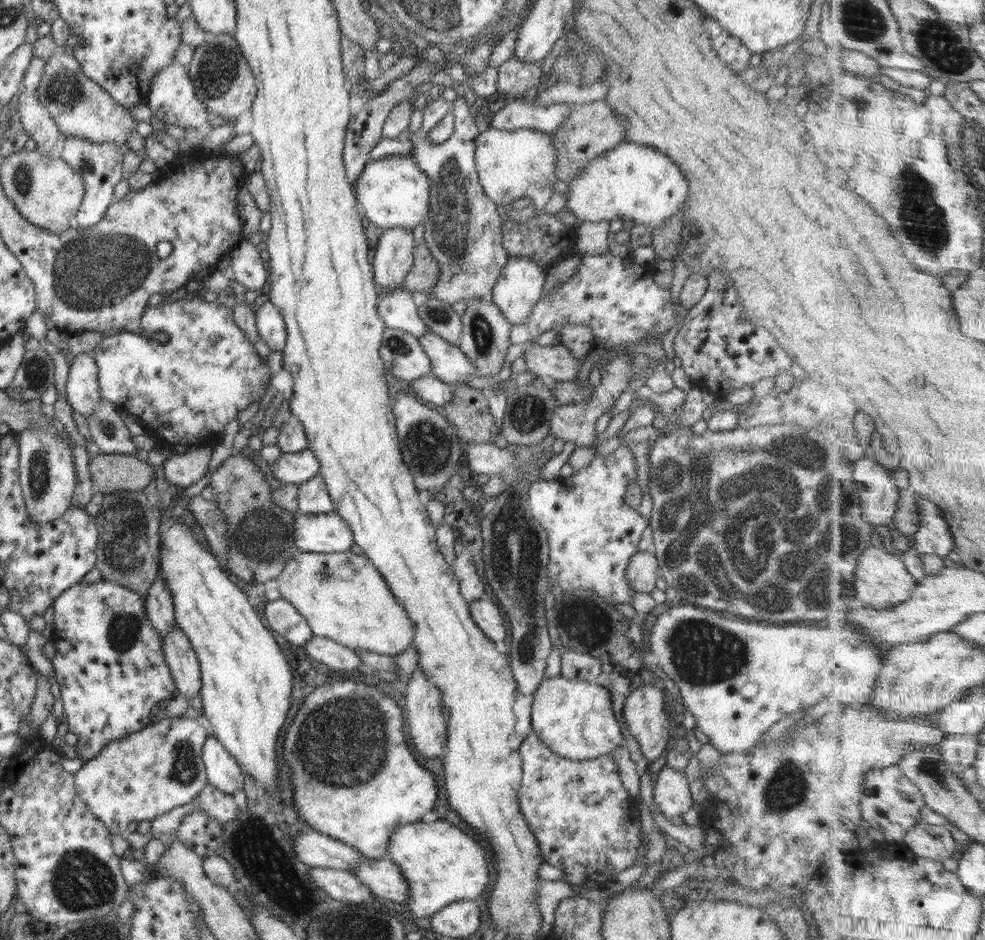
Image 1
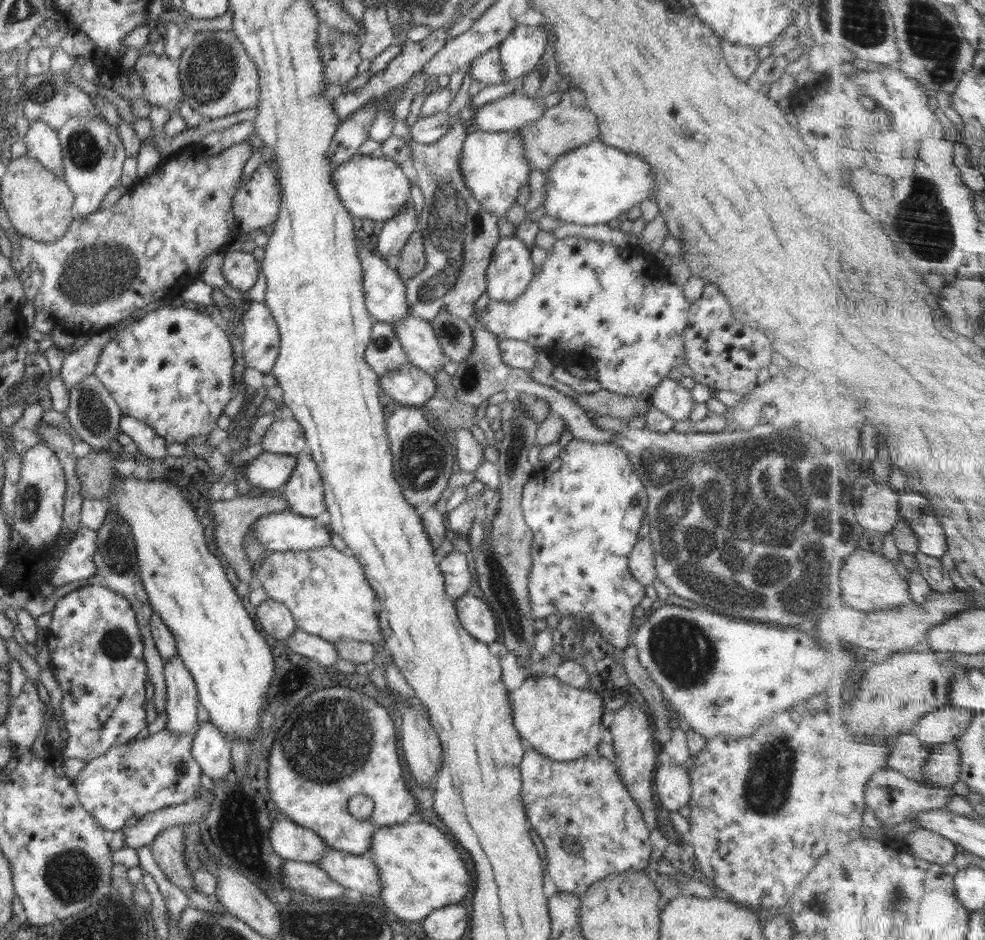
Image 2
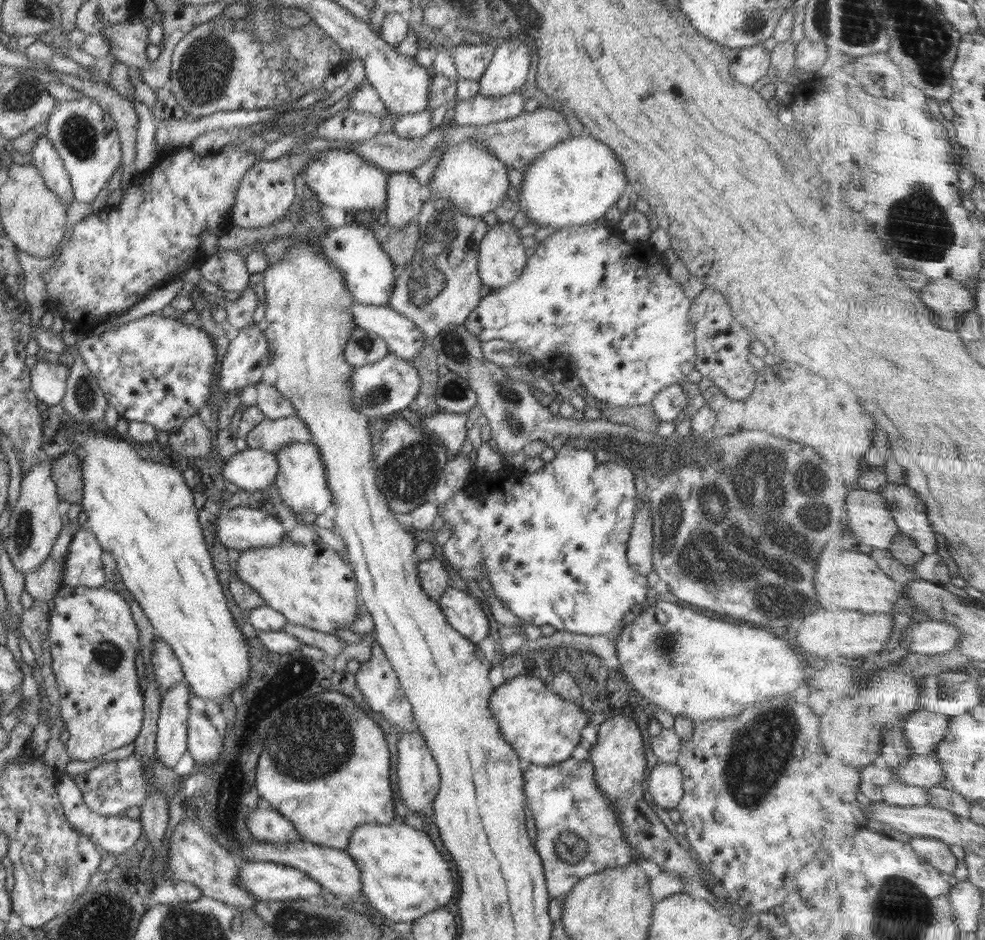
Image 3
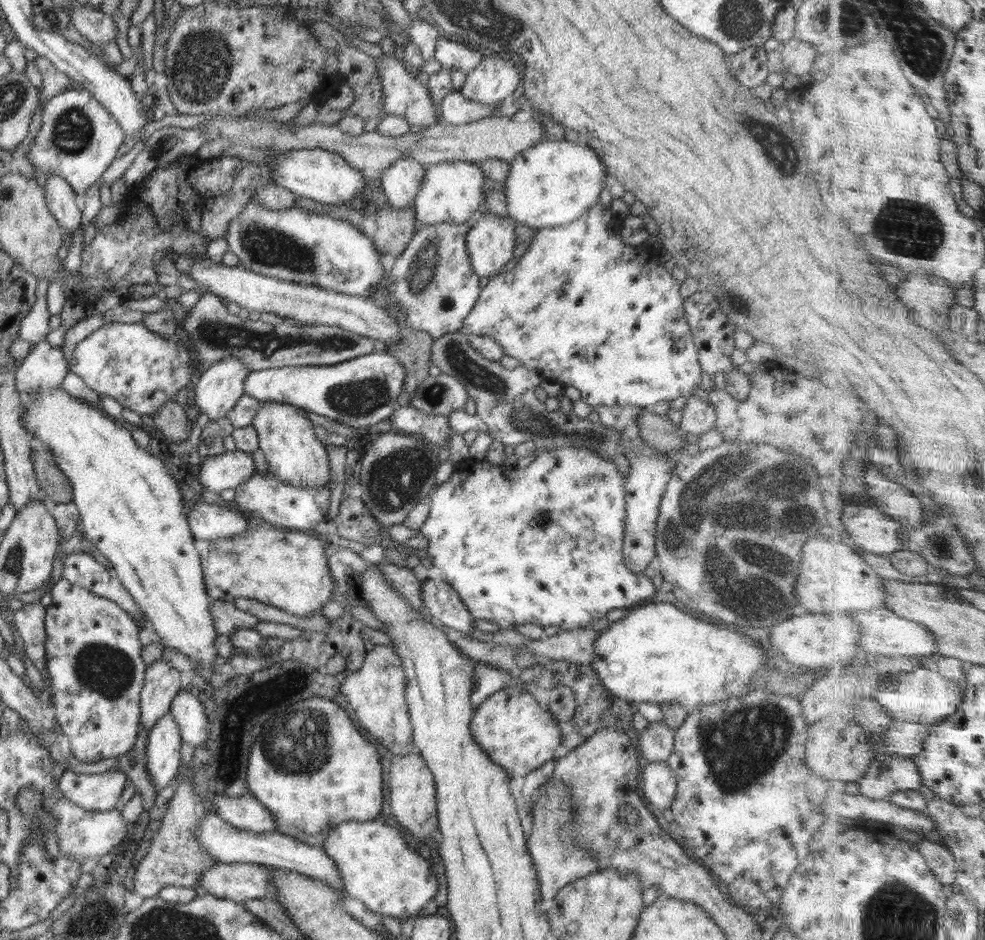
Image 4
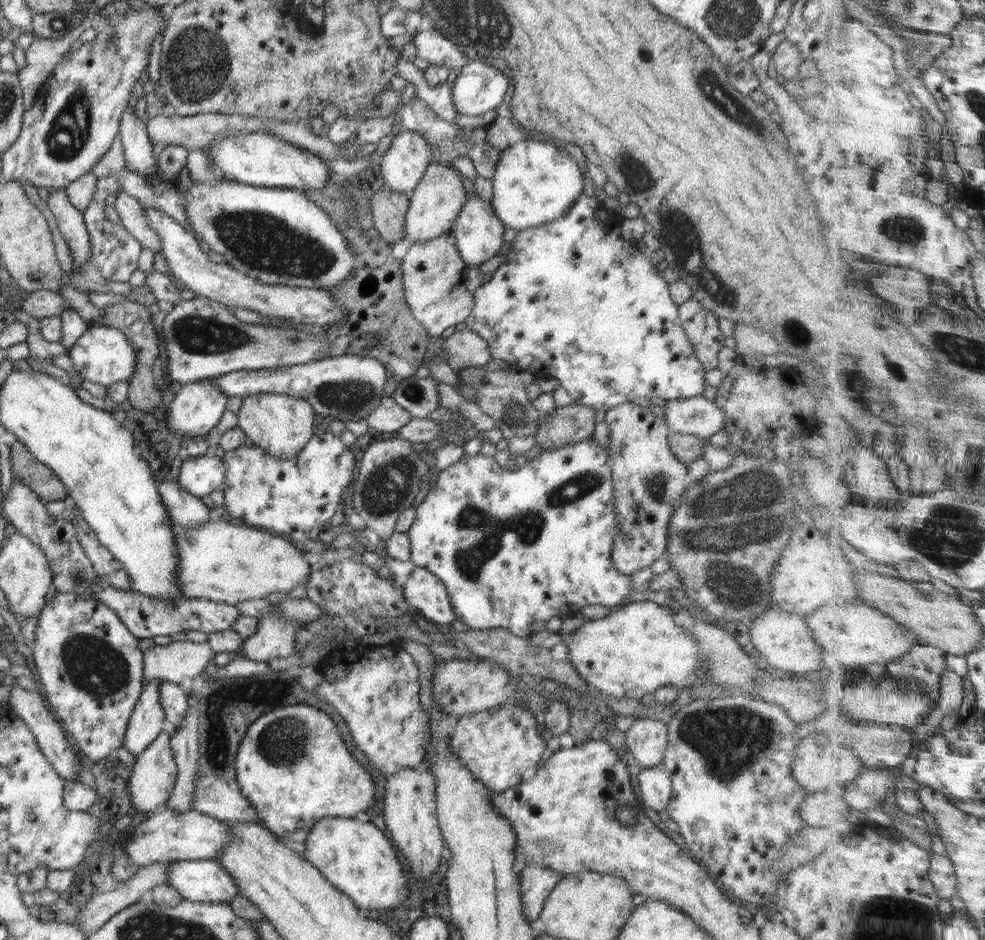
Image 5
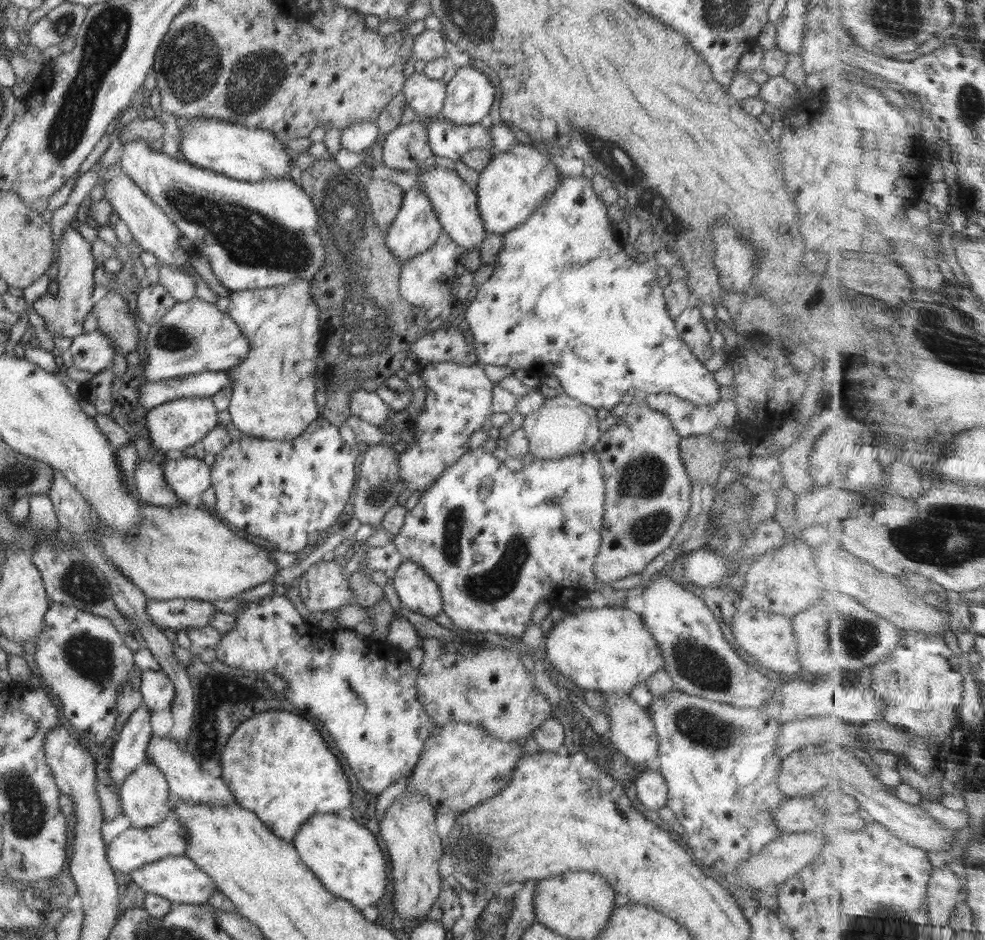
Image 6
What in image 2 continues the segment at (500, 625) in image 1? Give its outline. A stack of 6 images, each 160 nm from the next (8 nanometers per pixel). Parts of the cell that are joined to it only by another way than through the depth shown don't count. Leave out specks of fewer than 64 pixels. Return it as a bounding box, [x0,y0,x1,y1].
[453,592,498,645]

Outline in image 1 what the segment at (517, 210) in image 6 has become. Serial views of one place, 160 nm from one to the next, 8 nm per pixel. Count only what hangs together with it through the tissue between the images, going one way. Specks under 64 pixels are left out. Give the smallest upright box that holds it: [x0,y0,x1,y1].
[566,140,688,229]

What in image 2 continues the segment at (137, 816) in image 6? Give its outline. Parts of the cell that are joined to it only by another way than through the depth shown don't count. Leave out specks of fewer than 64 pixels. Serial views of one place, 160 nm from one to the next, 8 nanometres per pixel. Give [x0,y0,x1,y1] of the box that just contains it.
[164,655,199,734]

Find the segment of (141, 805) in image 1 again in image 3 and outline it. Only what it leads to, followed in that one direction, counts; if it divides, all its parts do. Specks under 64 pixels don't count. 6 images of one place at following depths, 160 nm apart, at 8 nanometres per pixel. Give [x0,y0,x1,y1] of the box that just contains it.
[72,754,183,816]

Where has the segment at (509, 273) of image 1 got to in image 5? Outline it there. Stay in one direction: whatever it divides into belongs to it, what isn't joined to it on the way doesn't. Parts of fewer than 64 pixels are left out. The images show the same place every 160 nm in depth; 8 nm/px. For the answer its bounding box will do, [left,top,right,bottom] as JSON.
[450,195,506,267]

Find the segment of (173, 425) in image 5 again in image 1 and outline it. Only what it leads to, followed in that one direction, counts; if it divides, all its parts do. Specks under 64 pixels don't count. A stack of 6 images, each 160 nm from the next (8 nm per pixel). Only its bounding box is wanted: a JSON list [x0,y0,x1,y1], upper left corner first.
[255,300,287,351]

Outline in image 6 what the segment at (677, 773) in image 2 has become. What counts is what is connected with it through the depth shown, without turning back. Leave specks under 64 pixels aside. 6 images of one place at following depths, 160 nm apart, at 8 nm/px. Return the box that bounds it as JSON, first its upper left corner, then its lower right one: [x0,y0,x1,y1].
[635,768,667,810]

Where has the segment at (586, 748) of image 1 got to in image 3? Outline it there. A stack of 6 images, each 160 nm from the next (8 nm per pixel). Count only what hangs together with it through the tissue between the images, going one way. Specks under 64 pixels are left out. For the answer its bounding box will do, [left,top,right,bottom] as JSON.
[488,671,587,766]

